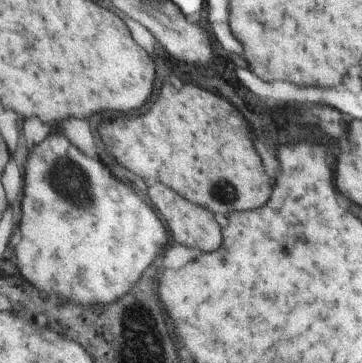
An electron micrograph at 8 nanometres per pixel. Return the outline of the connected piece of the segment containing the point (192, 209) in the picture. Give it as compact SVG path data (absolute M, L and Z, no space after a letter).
M162 182L154 184L148 190L148 196L150 196L154 208L158 208L158 214L164 218L164 224L168 224L174 240L178 240L180 244L190 244L190 246L194 244L200 250L216 250L220 246L220 242L222 242L220 224L216 222L216 218L214 218L212 212L208 212L206 208L190 202L188 198L184 198L182 194L178 194L172 188L164 186Z

